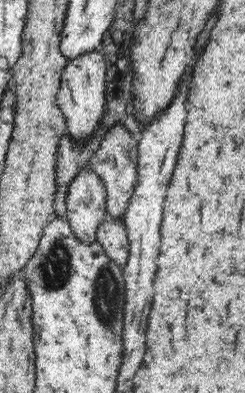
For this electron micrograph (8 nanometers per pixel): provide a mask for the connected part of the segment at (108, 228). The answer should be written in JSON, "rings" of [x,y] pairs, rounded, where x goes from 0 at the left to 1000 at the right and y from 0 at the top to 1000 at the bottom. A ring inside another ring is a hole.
{"rings":[[[437,557],[392,588],[400,618],[420,628],[441,659],[482,679],[514,679],[522,669],[527,611],[502,557]]]}

